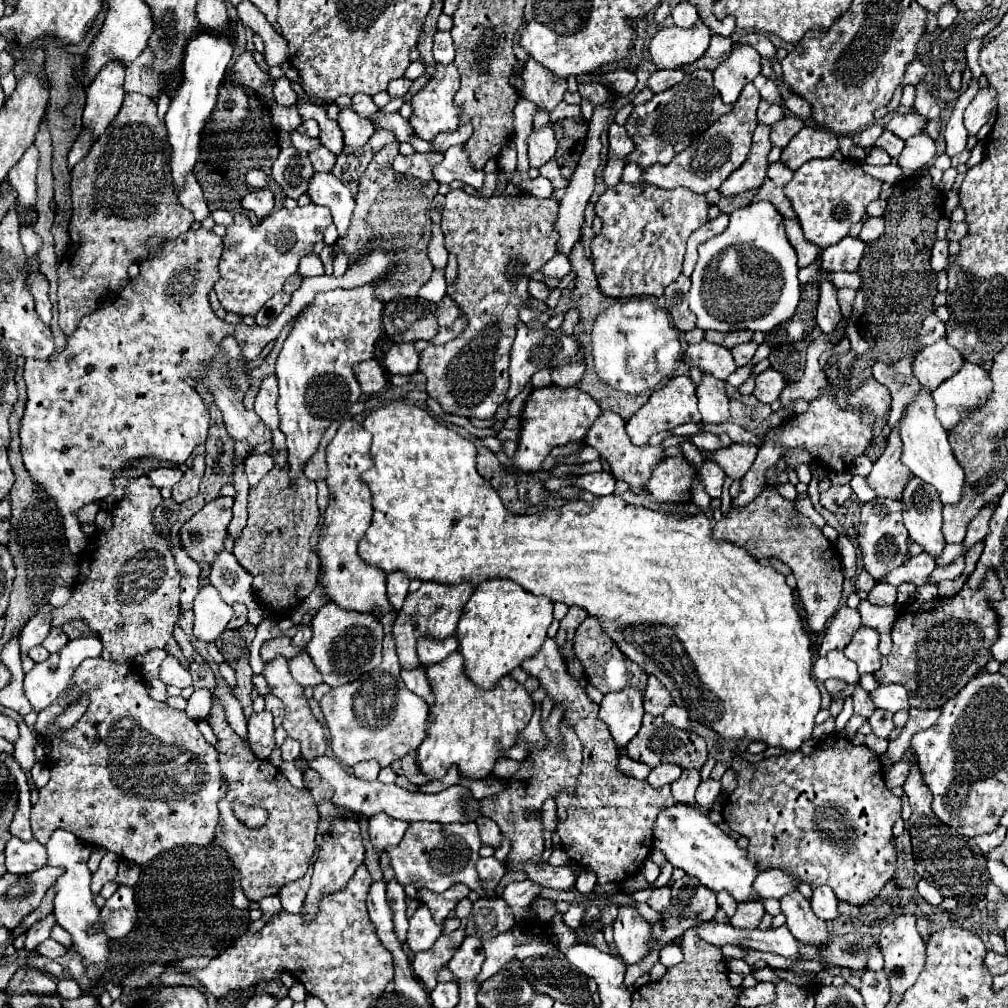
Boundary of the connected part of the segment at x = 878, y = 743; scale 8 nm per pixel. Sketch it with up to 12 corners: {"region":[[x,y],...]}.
{"region":[[875,734],[865,736],[865,746],[875,754],[885,754],[889,740]]}

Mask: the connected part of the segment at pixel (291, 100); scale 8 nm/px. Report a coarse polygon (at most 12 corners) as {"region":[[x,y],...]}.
{"region":[[289,78],[275,80],[273,96],[279,106],[293,106],[297,94]]}

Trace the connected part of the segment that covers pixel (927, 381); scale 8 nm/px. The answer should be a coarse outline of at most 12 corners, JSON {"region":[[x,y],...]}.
{"region":[[945,338],[923,348],[913,376],[927,390],[957,374],[965,358]]}

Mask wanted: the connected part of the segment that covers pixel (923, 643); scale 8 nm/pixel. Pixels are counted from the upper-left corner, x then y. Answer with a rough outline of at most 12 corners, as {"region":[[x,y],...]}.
{"region":[[1001,582],[907,604],[875,672],[941,708],[993,658]]}

